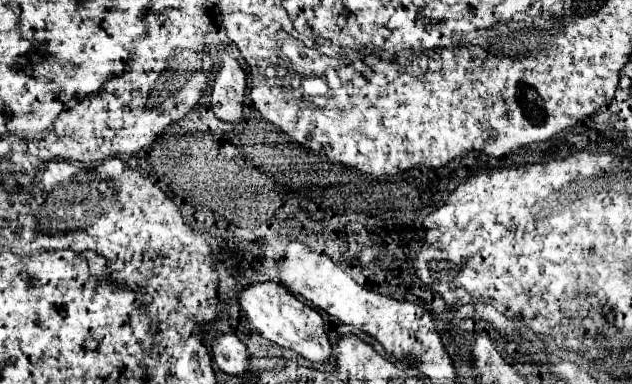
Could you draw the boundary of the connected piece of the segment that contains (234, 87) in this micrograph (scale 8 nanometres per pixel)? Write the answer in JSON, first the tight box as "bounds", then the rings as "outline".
{"bounds":[211,45,245,123],"outline":[[[219,45],[221,69],[213,79],[211,89],[211,109],[221,121],[237,123],[241,121],[241,107],[245,99],[245,69],[231,55],[229,45]]]}

